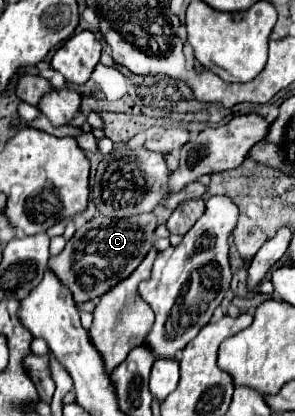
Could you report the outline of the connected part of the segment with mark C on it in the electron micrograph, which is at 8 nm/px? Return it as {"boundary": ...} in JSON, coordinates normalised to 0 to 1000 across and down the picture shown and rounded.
{"boundary":[[[519,512],[451,517],[437,526],[397,531],[363,522],[322,522],[254,555],[254,565],[227,579],[220,599],[193,618],[166,623],[159,647],[180,651],[207,671],[207,680],[247,704],[254,728],[329,719],[356,709],[369,690],[390,690],[390,680],[431,671],[431,661],[464,647],[464,637],[492,623],[498,603],[519,589],[525,546],[532,526]]]}

